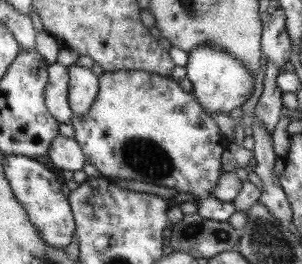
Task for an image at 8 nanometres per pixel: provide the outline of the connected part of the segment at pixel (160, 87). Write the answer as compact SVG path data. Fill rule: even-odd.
M141 70L103 72L99 76L99 92L96 96L96 101L92 103L92 109L90 109L85 116L77 116L76 114L71 123L75 130L76 142L81 146L89 162L94 164L101 172L102 177L106 177L109 180L136 180L136 182L146 182L146 184L156 184L156 186L174 188L174 190L180 192L180 198L189 198L194 201L198 206L198 215L208 220L226 222L230 216L236 212L236 206L233 202L220 202L220 200L211 195L211 190L216 186L218 177L222 174L221 156L229 141L226 136L220 132L214 119L200 107L200 104L192 92L185 92L182 87L180 87L178 81L175 81L171 77L163 77Z

